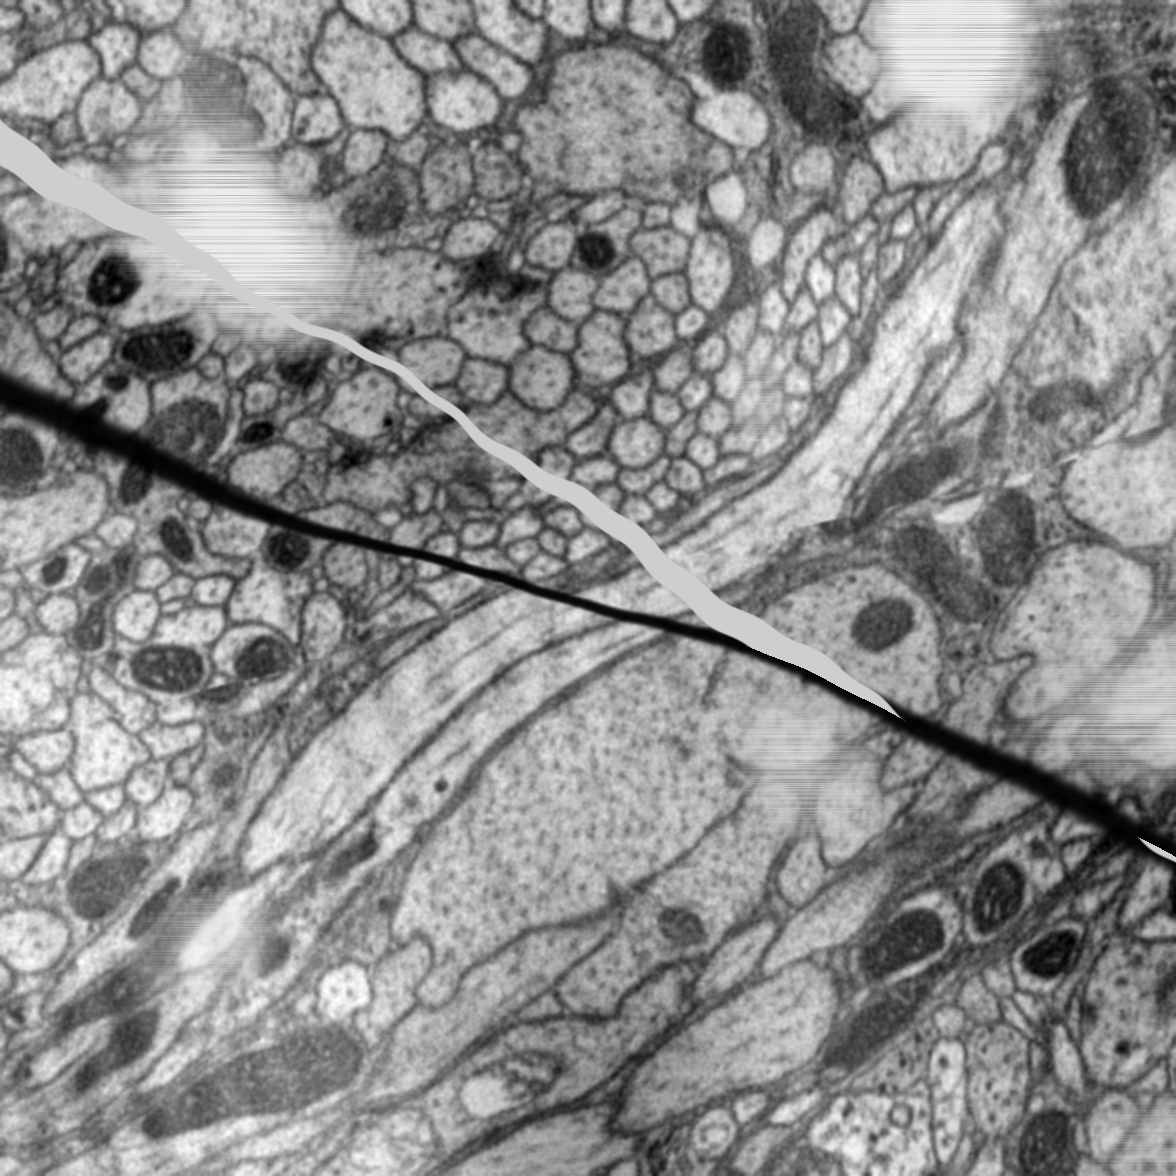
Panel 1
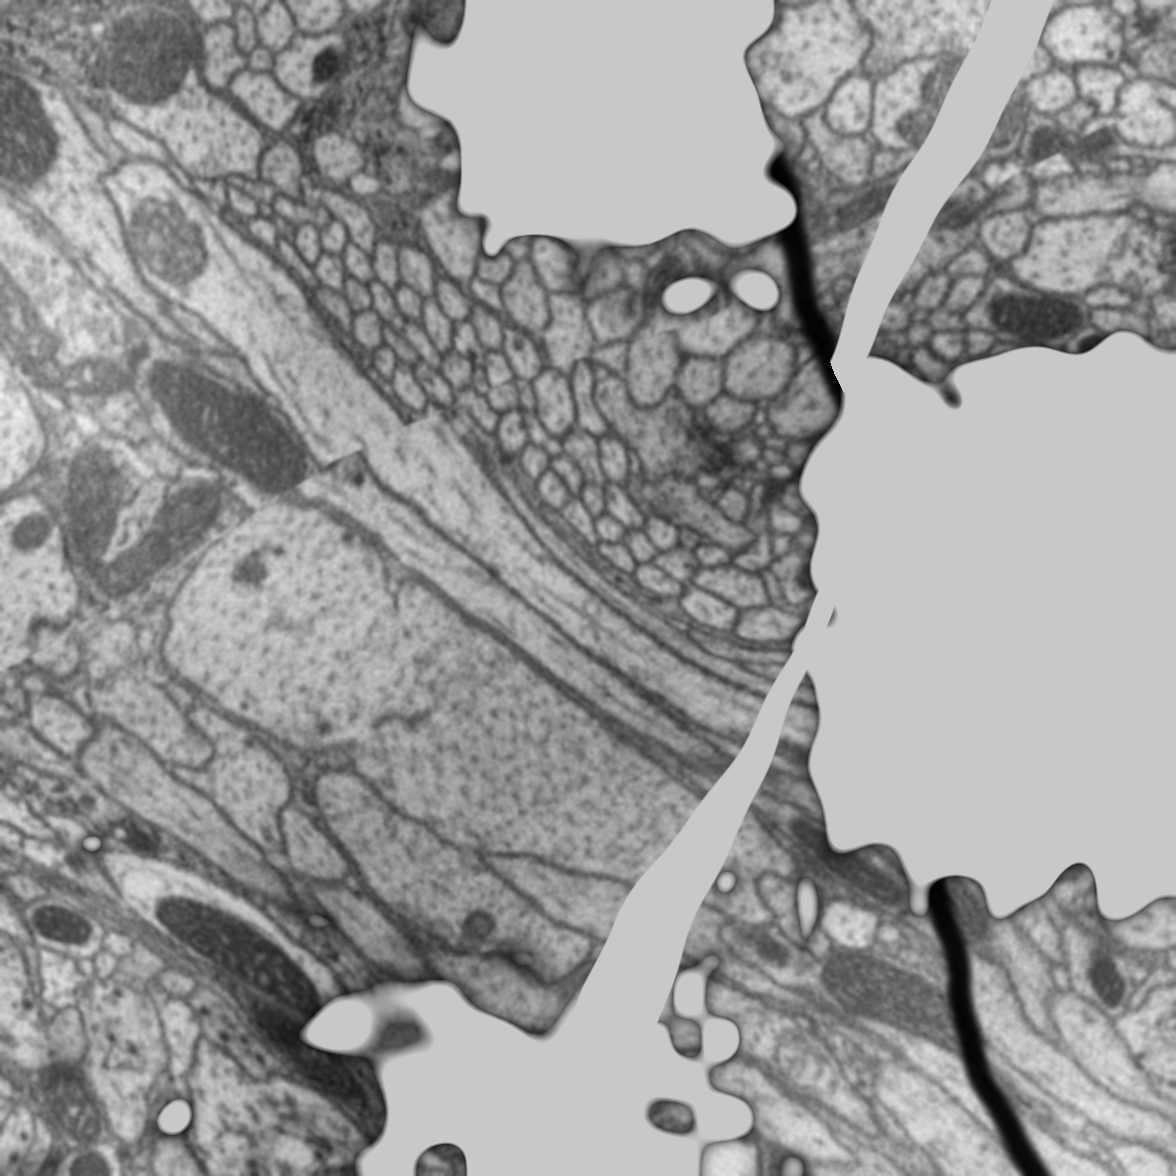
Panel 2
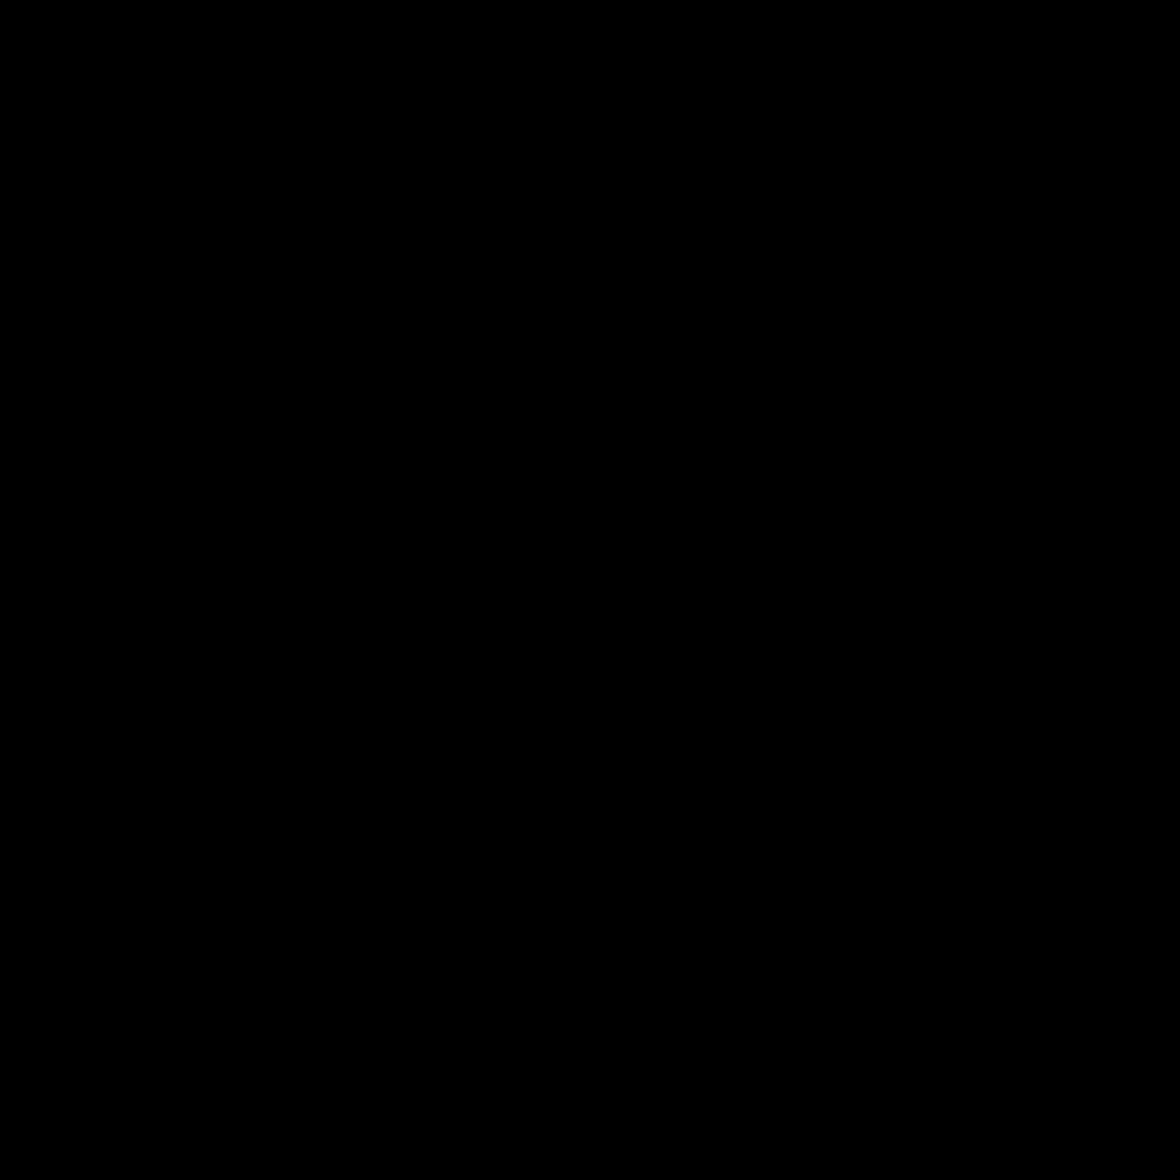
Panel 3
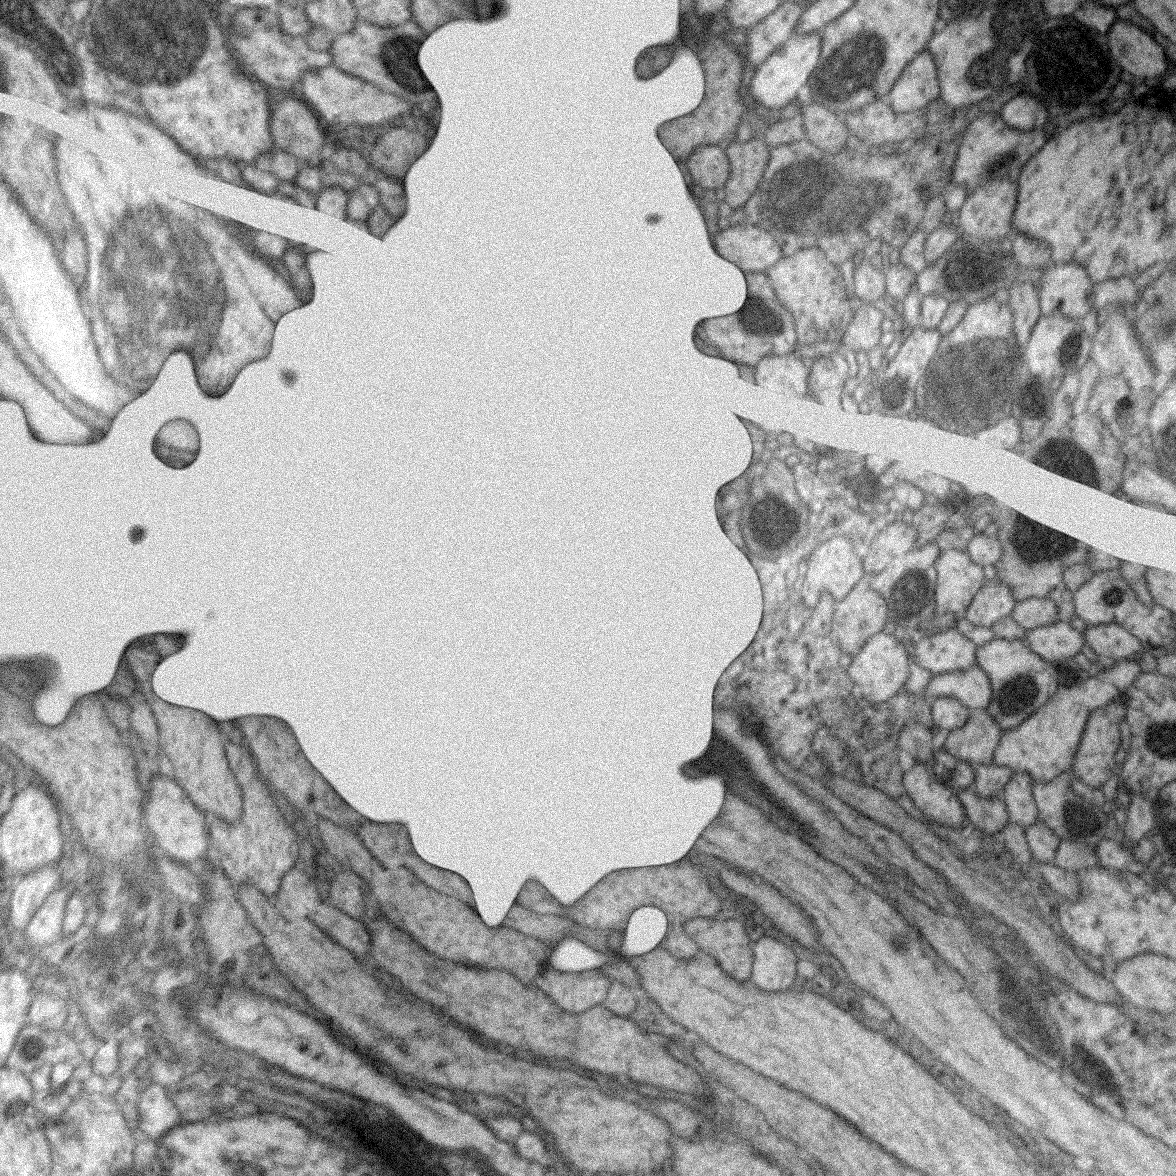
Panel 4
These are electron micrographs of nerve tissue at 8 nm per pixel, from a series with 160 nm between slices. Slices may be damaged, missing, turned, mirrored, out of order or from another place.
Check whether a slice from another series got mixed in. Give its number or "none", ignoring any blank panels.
none

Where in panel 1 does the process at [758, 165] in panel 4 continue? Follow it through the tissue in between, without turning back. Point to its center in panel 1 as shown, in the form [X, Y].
[445, 177]

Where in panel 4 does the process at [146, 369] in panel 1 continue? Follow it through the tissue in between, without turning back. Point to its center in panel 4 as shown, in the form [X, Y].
[962, 271]

